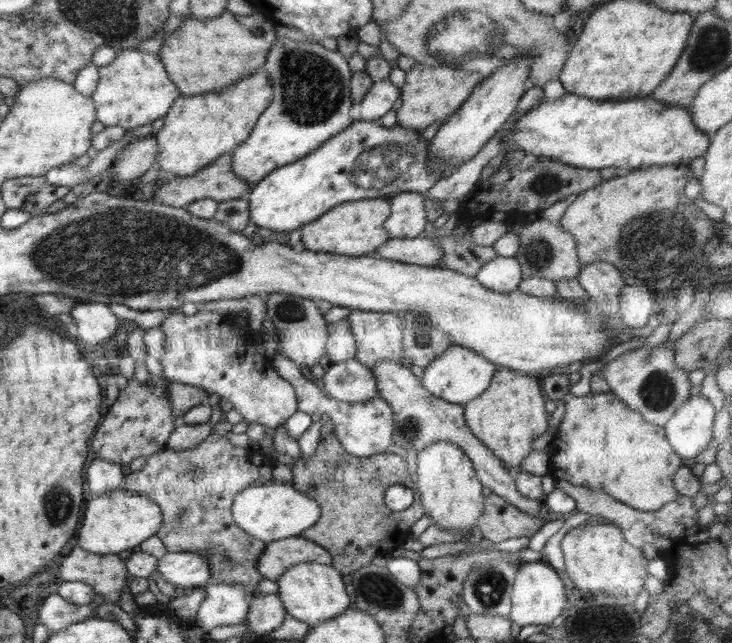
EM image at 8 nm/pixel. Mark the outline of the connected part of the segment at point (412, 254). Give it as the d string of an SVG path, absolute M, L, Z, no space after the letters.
M419 236L402 239L390 238L372 255L406 264L437 266L444 251L442 251L442 247L438 247L438 243Z

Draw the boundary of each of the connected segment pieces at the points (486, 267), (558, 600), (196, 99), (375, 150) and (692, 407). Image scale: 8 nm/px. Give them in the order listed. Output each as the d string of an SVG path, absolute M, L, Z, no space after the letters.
M497 256L494 260L483 264L474 277L482 286L499 293L507 293L518 289L519 282L524 278L520 263L516 260L516 257L512 256Z
M545 560L524 562L517 568L511 593L509 620L521 627L549 625L560 616L566 606L565 587L556 569Z
M263 67L256 69L254 74L242 78L238 84L227 86L219 91L200 93L197 95L180 96L174 103L170 111L164 117L164 126L153 137L158 142L159 154L156 163L160 166L161 175L170 172L176 177L188 177L200 172L202 168L210 166L215 158L221 157L224 153L233 152L237 146L246 142L250 132L254 130L256 121L259 120L262 112L272 103L273 88L269 79L269 74Z
M379 120L352 121L344 132L297 162L270 172L252 188L248 201L250 223L288 234L348 201L427 192L443 176L430 170L429 142L422 140L421 132L398 125L385 128Z
M700 394L691 396L664 426L674 452L690 462L713 440L715 408Z

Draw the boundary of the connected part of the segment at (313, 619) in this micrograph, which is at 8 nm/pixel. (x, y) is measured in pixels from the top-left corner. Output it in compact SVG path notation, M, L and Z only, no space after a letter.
M298 563L286 569L285 573L281 574L281 577L275 582L278 584L277 596L284 604L286 613L309 626L328 622L352 606L352 601L346 592L343 576L331 564Z

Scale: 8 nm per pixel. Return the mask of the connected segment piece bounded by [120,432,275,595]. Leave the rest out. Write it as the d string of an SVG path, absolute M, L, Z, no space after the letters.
M213 432L210 436L207 436L200 444L197 444L195 447L182 449L181 451L165 448L164 450L149 456L147 458L146 464L140 471L134 471L124 478L123 483L125 483L125 485L120 488L124 488L127 491L134 492L138 495L146 495L160 507L163 519L162 524L158 529L157 536L160 538L160 540L162 540L164 546L167 548L168 553L187 552L202 555L204 558L206 558L208 566L211 568L210 580L213 578L216 580L216 582L220 582L222 584L240 584L240 586L244 586L244 588L248 590L249 595L258 595L258 584L260 584L263 579L261 574L257 571L257 562L267 543L263 540L260 540L259 538L254 538L254 536L242 530L234 522L231 508L232 503L234 502L234 497L239 492L242 492L242 490L245 488L271 482L273 478L274 465L274 459L271 456L264 454L258 446L251 448L234 446L225 439L223 434L217 434L216 432Z

